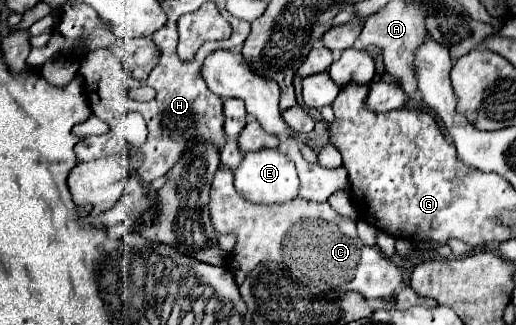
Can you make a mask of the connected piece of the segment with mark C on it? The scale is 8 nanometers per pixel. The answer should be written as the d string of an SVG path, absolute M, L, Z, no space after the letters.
M219 169L211 183L209 213L217 233L237 237L233 251L227 255L237 285L241 285L261 261L275 261L287 267L299 281L321 291L357 291L367 299L389 299L405 287L401 271L379 247L367 247L357 237L355 221L335 213L329 203L297 197L279 205L253 205L235 191L233 173Z

